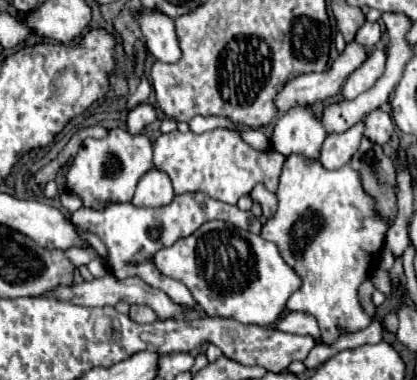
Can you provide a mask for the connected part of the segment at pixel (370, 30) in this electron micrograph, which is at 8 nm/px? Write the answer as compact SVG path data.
M365 21L361 25L361 29L357 31L357 35L355 35L355 43L363 45L367 49L373 49L379 43L379 39L381 39L379 23L369 23L369 21Z

